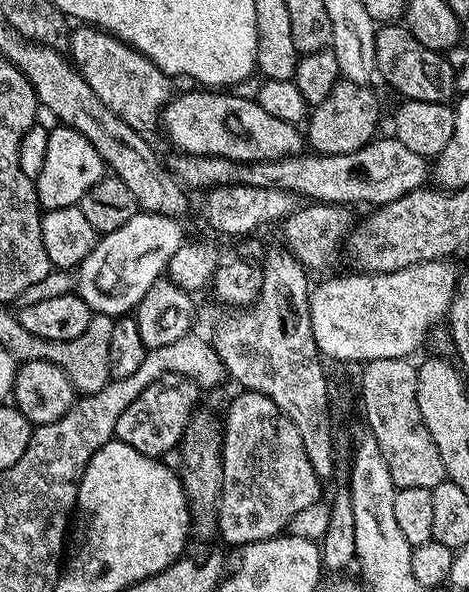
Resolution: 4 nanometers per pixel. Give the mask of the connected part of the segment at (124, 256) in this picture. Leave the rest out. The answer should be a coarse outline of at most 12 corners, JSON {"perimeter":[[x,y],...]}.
{"perimeter":[[139,213],[76,276],[94,313],[128,316],[187,235]]}

